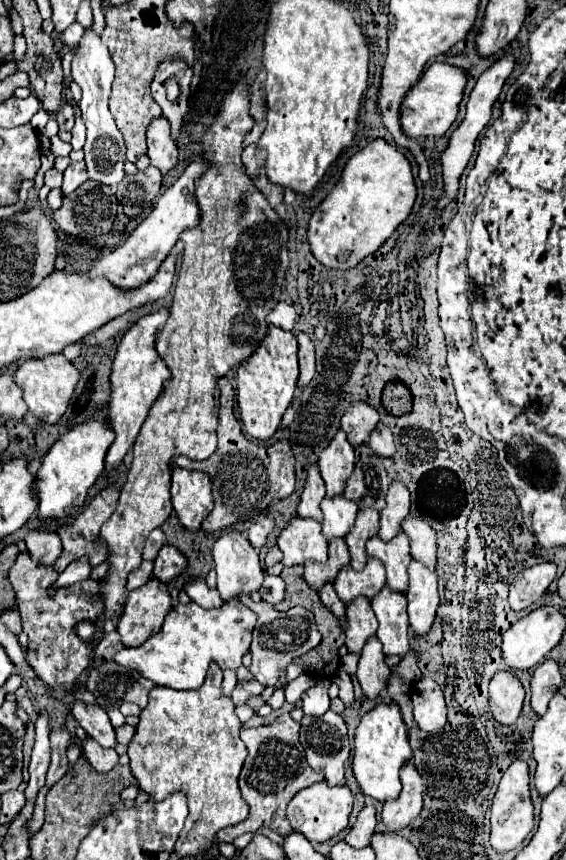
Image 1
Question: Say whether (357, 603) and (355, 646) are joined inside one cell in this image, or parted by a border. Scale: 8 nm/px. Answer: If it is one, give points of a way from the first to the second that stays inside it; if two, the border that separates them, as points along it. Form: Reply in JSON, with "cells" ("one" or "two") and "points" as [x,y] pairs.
{"cells":"one","points":[[357,632]]}

